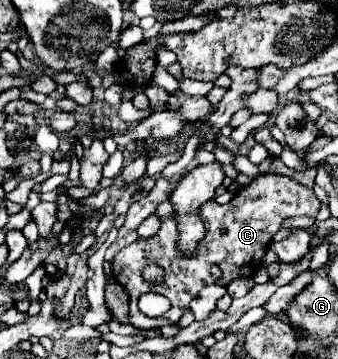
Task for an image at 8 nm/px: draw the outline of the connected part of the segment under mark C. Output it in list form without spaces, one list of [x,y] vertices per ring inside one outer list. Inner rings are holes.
[[[259,175],[253,179],[251,185],[241,187],[235,197],[219,205],[213,199],[205,203],[199,209],[201,221],[205,225],[205,237],[199,241],[197,251],[193,255],[185,255],[177,251],[179,243],[179,231],[177,231],[177,219],[167,217],[161,223],[161,229],[147,239],[137,239],[135,243],[123,247],[115,259],[113,259],[113,277],[117,283],[127,287],[127,293],[131,297],[131,321],[137,329],[159,329],[163,325],[177,325],[181,315],[189,309],[191,301],[195,295],[211,285],[211,283],[221,283],[227,287],[235,279],[243,277],[253,277],[257,267],[263,263],[263,257],[267,253],[269,243],[273,241],[273,235],[281,229],[283,221],[289,217],[311,217],[315,219],[321,209],[321,203],[313,189],[307,189],[299,185],[291,177],[283,175]],[[149,265],[157,265],[163,269],[165,279],[161,283],[149,283],[143,279],[143,269]],[[211,265],[221,265],[223,269],[223,279],[215,281],[209,273]],[[143,293],[161,293],[171,301],[171,309],[161,315],[161,317],[147,317],[137,309],[137,301]]]

